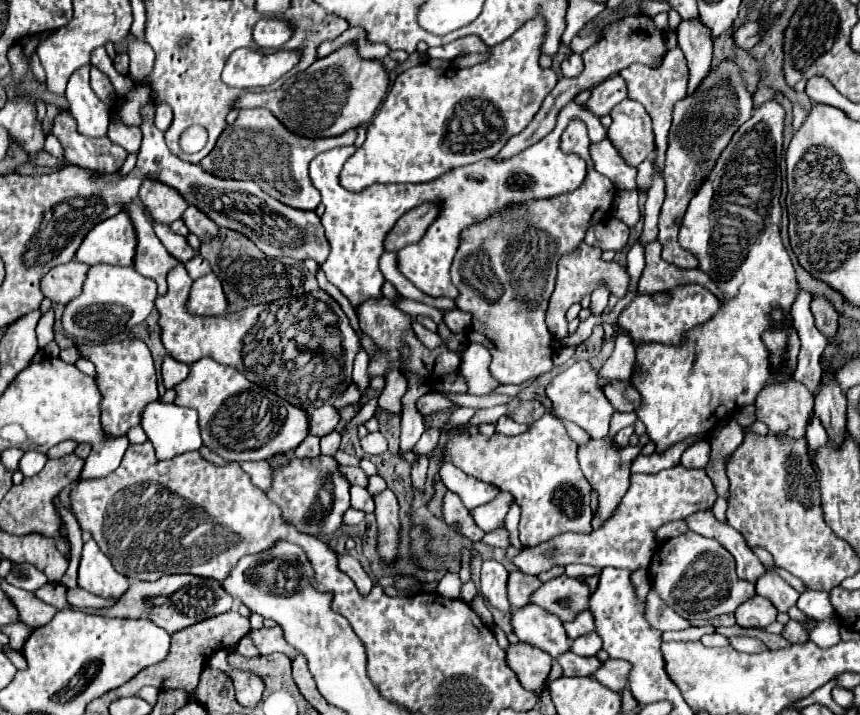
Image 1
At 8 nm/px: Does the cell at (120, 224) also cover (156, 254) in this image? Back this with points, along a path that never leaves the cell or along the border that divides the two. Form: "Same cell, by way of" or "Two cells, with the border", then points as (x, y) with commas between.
Two cells, with the border (121, 211), (128, 213), (128, 216), (131, 217), (132, 224), (135, 228), (137, 244), (135, 249), (133, 267)

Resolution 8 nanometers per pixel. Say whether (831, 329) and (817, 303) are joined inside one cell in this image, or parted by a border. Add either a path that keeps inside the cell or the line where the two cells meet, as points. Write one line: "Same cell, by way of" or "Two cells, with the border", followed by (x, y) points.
Same cell, by way of (830, 318)

